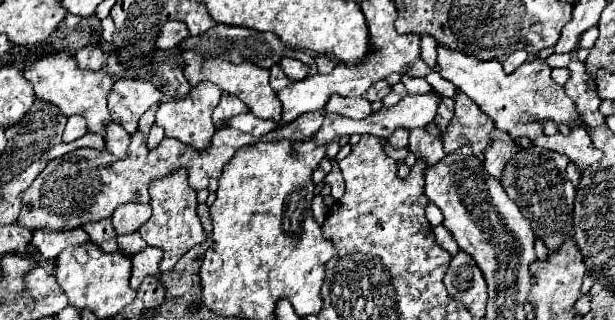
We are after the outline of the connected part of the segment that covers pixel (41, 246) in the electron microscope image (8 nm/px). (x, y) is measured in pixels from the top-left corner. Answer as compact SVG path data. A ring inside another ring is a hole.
M75 228L75 230L69 230L69 232L37 230L37 232L33 232L33 240L31 240L31 244L39 250L39 254L49 262L55 262L57 256L65 248L75 246L75 244L83 244L83 242L89 242L89 236L81 228Z

